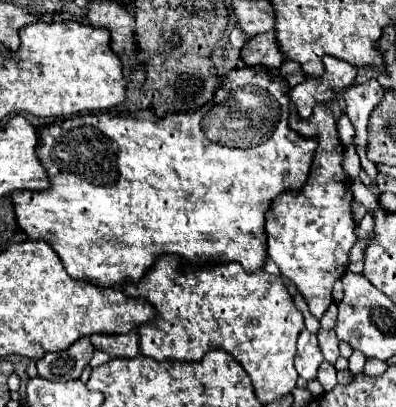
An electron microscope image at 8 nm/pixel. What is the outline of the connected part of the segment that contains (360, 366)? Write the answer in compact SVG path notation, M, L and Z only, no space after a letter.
M354 350L354 354L352 354L352 356L350 356L350 360L348 360L348 362L350 362L350 370L352 370L354 374L360 374L360 372L364 370L366 360L368 360L368 358L366 358L360 350Z

